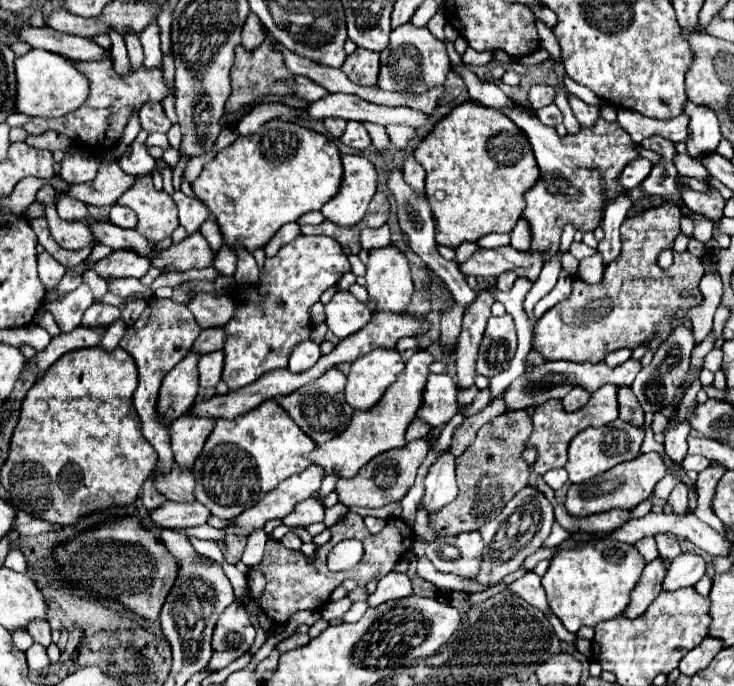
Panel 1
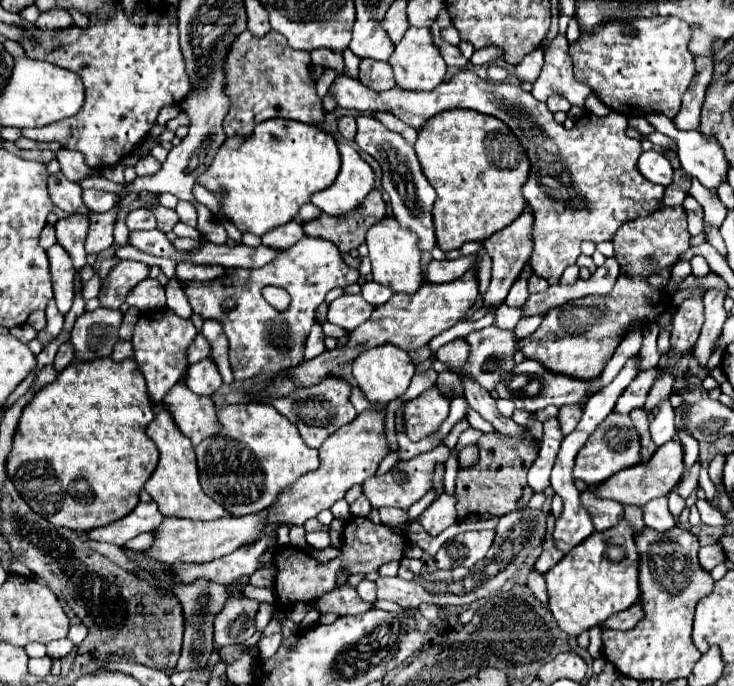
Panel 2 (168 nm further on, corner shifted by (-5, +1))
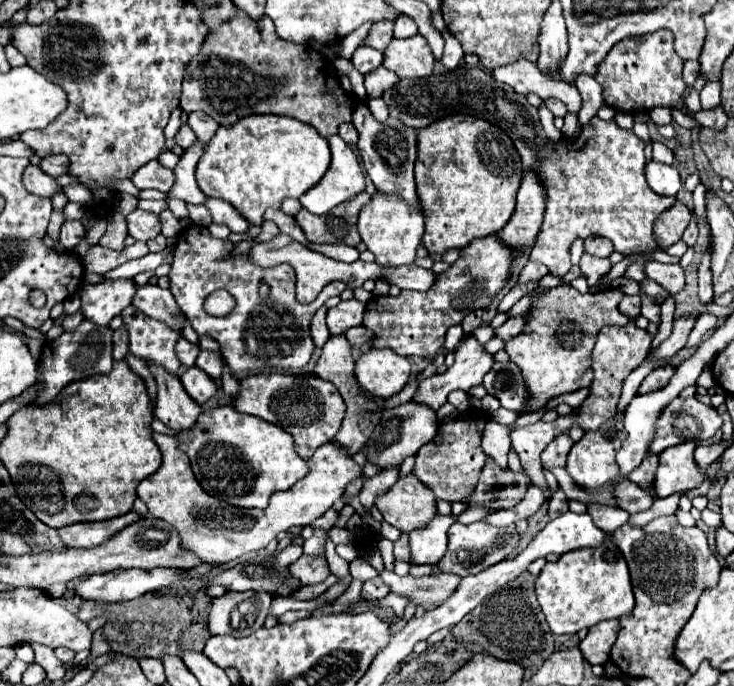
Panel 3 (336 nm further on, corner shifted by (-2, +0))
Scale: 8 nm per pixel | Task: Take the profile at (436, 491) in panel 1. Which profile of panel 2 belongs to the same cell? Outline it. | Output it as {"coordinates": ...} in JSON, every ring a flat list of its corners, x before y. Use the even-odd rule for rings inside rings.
{"coordinates":[[446,490,416,518,416,522,432,536,438,536,450,524,456,522,456,496]]}

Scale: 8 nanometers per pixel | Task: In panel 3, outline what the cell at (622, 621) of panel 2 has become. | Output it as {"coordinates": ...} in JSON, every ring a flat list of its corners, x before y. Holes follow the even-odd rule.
{"coordinates":[[619,619,601,621,601,625,593,625,589,635,581,641,579,649,591,665,605,665,609,659,609,649,619,633]]}

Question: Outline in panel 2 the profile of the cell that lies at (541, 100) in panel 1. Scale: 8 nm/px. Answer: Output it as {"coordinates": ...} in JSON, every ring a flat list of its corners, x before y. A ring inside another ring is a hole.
{"coordinates":[[550,96,546,106,548,106,550,112,558,112,558,110,568,112,570,110,570,104,568,104,568,100,564,100,564,96]]}

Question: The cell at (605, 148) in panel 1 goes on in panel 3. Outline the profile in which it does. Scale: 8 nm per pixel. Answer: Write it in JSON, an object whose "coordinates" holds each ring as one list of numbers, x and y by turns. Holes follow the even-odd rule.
{"coordinates":[[461,65,459,71,447,71,441,75,429,75,421,81,399,81,391,89,385,91,383,95,385,103,389,105,391,117,401,119,407,127,413,129,423,129,431,125,433,121,447,117,447,115,473,115,477,119,485,119,497,127,501,127,515,143,523,169,535,169,547,189,547,211,543,225,537,235,537,243,531,251,531,261,543,263,549,267,551,275,563,277,571,269,571,259,569,259,569,249,575,237,607,237,613,241,615,251,623,255,635,255,635,253,645,253,657,249,657,241,653,237,653,223,655,219,665,213,665,209,671,209,677,199,657,195,649,189,645,181,645,157,643,157,643,147,645,143,627,129,621,129,615,121,603,121,597,115,581,128,581,135,575,139,561,139,557,149,549,145,549,139,545,137,545,131,541,127,537,109,527,103,525,95,515,93,509,85,501,85,491,79,491,73,485,73,479,67,469,67]]}

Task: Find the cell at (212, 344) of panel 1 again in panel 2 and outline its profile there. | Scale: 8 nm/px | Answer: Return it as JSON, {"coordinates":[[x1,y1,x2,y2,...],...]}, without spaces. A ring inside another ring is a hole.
{"coordinates":[[198,334,198,336,194,338,194,342,190,344,190,356,188,356,188,362,190,362,190,364,200,362,202,358,208,358,210,352,212,352,212,348,210,348,208,340,206,340,202,334]]}

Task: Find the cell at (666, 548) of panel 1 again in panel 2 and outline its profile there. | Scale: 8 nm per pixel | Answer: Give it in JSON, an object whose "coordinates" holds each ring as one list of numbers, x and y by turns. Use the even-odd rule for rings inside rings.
{"coordinates":[[656,498,656,500,648,502,648,504,644,504,642,512,644,512,646,526,656,530,656,532,668,532,670,528,676,526,676,520,668,510,666,498]]}

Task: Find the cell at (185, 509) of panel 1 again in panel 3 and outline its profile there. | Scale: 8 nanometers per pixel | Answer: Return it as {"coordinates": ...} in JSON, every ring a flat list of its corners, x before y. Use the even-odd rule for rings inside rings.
{"coordinates":[[127,513,123,517,117,519,109,519,109,521,101,521,101,523,75,523,75,525,67,525,63,529,57,529,57,533,61,535,61,541,67,547,95,547,99,543,105,541,105,537,109,539,111,535,115,535,119,529,123,529,123,525,129,525,131,521,137,521,139,515,137,513]]}

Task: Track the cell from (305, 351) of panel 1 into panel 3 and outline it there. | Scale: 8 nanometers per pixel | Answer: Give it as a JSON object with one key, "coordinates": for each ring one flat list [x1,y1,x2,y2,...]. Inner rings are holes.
{"coordinates":[[321,307,311,319,311,335,317,347,323,347,325,341,329,339,329,329,325,325,325,313,327,313,327,307]]}

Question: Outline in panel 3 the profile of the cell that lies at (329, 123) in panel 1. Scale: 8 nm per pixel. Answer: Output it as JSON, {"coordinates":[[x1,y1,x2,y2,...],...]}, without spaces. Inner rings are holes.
{"coordinates":[[343,123,339,127,339,137,349,143,349,145,355,145,357,143,357,129,351,125,351,123]]}

